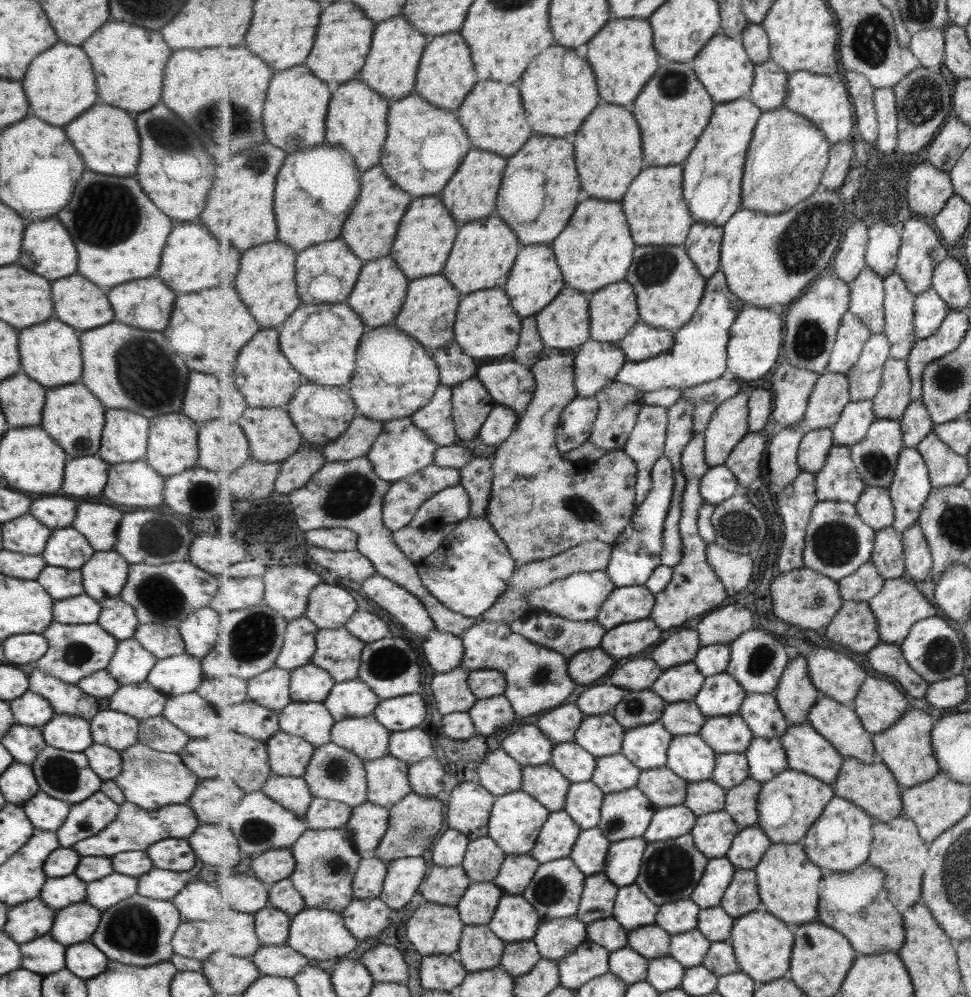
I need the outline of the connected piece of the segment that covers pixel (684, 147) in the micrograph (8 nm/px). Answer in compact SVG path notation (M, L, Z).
M665 62L653 76L643 96L635 101L635 117L643 128L644 160L651 166L681 165L694 150L714 115L714 102L690 64Z

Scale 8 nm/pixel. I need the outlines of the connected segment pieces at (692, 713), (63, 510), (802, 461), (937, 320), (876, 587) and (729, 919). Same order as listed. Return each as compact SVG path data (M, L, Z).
M694 700L670 703L660 721L672 735L699 735L709 717Z
M45 496L45 498L33 500L27 514L31 514L35 520L50 530L65 528L71 524L75 516L75 504L61 496Z
M831 427L805 433L798 452L798 463L802 470L812 473L821 471L834 445L834 431Z
M931 287L917 296L914 308L915 334L918 339L933 336L950 313L950 305Z
M869 562L859 568L854 575L839 581L839 585L842 586L842 597L845 602L849 600L867 602L881 593L885 582L886 580L879 573L879 568L875 567L873 562Z
M721 905L702 909L698 929L713 942L731 942L735 918Z

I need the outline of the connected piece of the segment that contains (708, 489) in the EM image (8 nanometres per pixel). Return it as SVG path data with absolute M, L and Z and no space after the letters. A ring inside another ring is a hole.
M725 464L710 467L701 479L700 493L707 503L718 505L741 491L735 473Z

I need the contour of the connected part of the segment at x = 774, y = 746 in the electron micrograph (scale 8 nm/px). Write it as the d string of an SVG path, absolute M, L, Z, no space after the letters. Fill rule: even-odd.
M755 737L746 755L750 763L750 776L761 783L774 779L790 766L780 738Z

